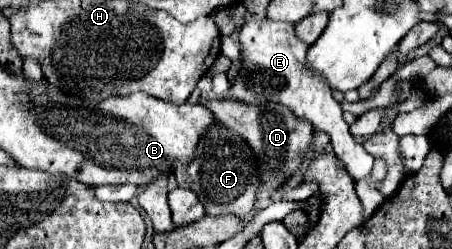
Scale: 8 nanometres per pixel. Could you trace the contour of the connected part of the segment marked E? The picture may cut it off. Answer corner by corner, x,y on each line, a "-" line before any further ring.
247,19
239,31
239,45
241,45
241,57
239,57
241,69
235,75
233,85
229,87
227,99
253,103
253,105
265,105
267,97
275,97
275,101
279,101
283,107
291,109
299,119
309,121
315,129
319,129
331,137
337,159
343,161
343,165
347,167
349,175
355,181
369,177
375,159
363,149
363,145
353,141
353,135
349,133
349,125
343,121
343,111
341,111
339,103
333,99
331,89
323,81
323,77
319,73
313,73
307,69
305,57
307,57
309,45
305,45
301,39
297,39
295,25
287,23
287,21

